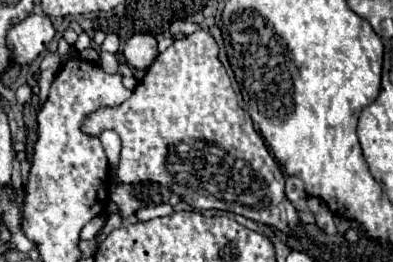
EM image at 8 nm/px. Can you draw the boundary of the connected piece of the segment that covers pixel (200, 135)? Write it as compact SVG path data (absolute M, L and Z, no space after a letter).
M196 31L192 35L186 35L178 41L174 41L164 53L158 55L158 59L152 63L152 67L148 69L146 77L138 83L138 87L132 91L132 97L126 99L120 107L116 109L98 109L96 113L92 113L86 123L84 123L84 129L88 133L100 133L100 129L114 129L120 139L122 139L122 149L120 149L120 161L118 161L118 167L114 169L114 177L120 181L120 183L140 183L140 181L154 181L154 183L160 183L164 187L168 187L172 193L176 193L180 199L184 199L190 207L194 209L220 209L220 211L230 211L230 213L238 213L238 215L244 215L246 219L254 221L254 223L260 223L260 225L268 225L268 227L274 227L290 237L306 237L306 231L302 227L302 219L300 219L300 213L298 209L286 199L284 195L284 175L282 175L282 169L278 165L276 159L272 159L272 155L268 153L266 145L264 145L264 139L256 133L254 129L254 123L248 115L248 111L244 111L238 101L236 101L236 93L230 85L230 79L226 75L226 69L224 65L220 63L218 59L218 45L216 41L212 39L210 33L206 31Z

